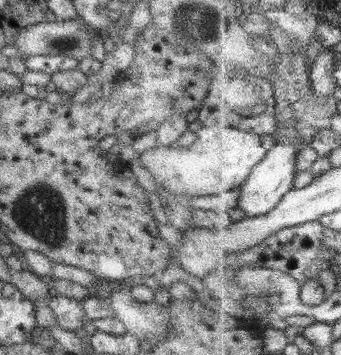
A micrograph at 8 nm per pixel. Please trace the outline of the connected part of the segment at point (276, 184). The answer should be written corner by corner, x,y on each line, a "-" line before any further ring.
270,144
268,155
265,156
265,160
261,161
249,176
247,182
241,187
243,190
240,196
238,212
245,212
247,216
260,217
261,215
271,212
277,205
283,200
284,196
291,192
295,186
296,176
298,175
297,170
297,148
293,148
293,145
279,145

